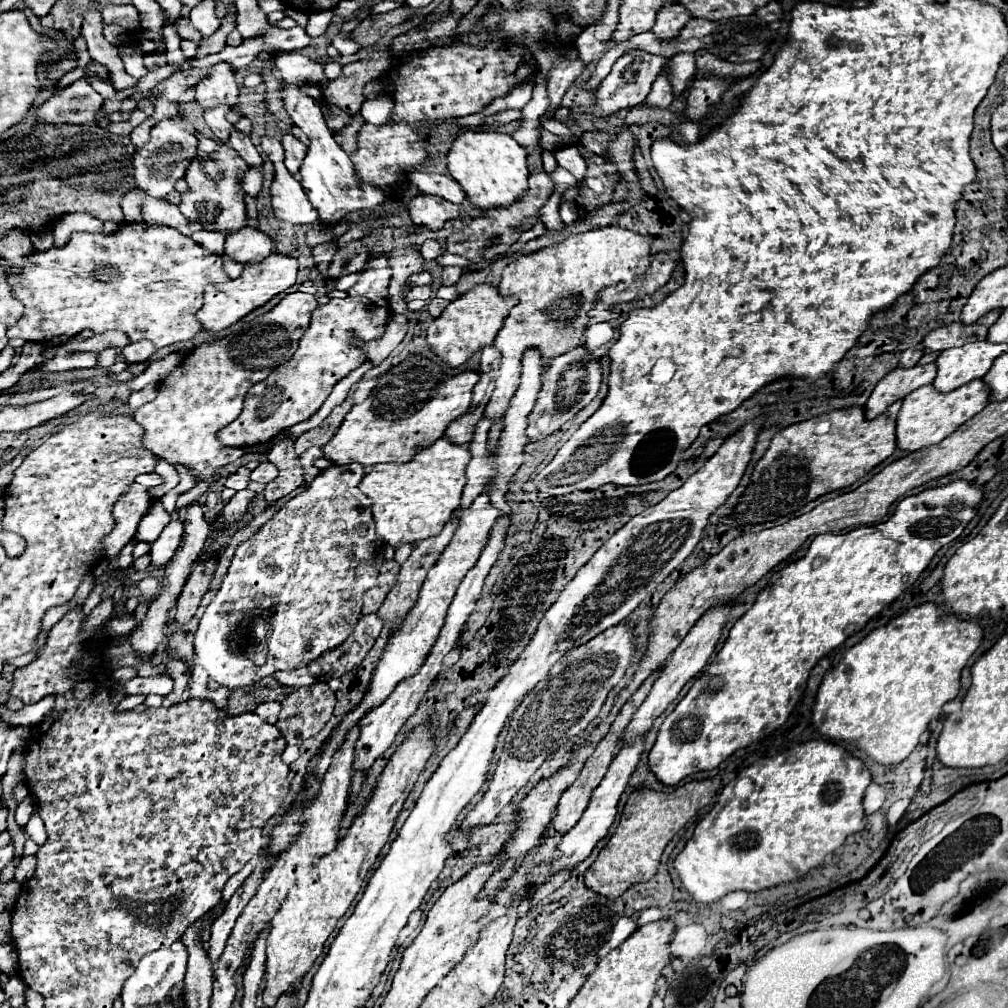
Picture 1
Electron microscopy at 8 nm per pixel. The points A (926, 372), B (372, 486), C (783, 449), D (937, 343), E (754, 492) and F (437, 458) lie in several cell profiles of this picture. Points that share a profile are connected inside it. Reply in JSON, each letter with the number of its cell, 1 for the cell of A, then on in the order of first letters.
{"A":1,"B":2,"C":3,"D":4,"E":3,"F":2}

